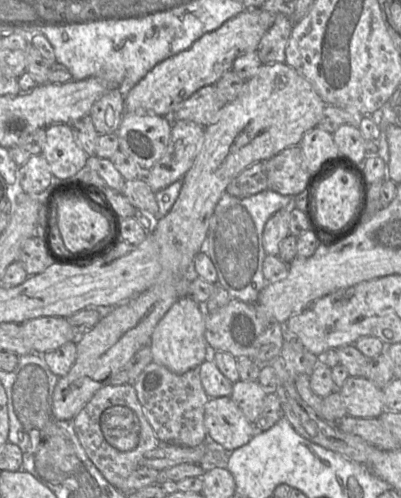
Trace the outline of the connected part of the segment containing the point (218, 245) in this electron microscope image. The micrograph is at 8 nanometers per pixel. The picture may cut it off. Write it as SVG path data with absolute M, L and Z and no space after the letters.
M270 189L238 198L224 192L209 221L204 251L217 272L216 285L222 286L233 299L256 303L267 284L262 271L266 252L263 230L267 220L280 209L289 209L294 196L281 195Z

